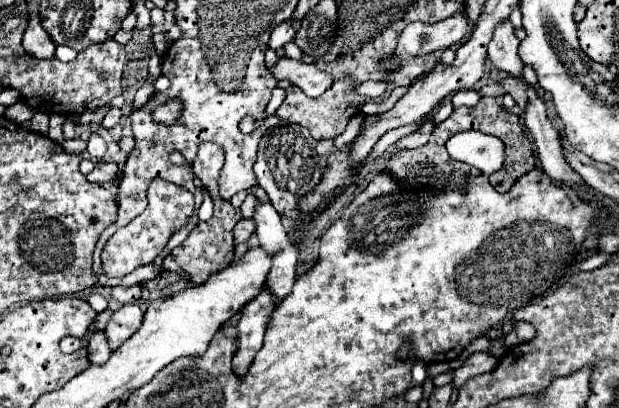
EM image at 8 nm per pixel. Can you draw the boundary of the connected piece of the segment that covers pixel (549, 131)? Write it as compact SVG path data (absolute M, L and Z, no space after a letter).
M529 88L527 94L529 94L529 106L525 110L525 124L535 138L543 170L549 174L551 180L557 180L557 182L563 182L569 186L577 186L581 192L589 192L583 178L563 160L559 132L549 122L543 100L535 94L533 88Z

